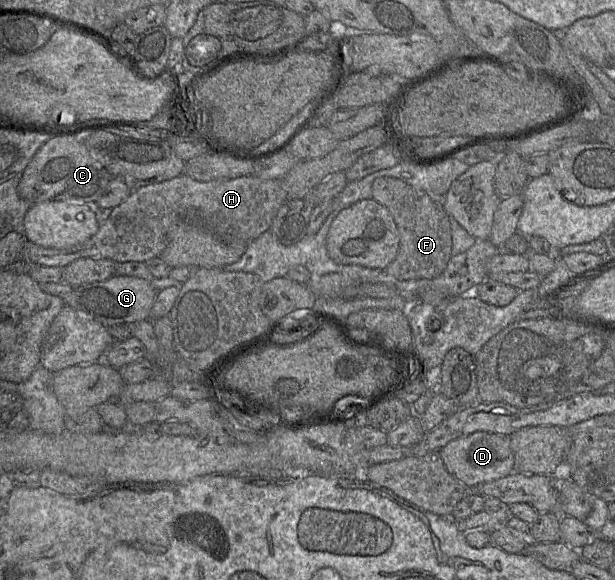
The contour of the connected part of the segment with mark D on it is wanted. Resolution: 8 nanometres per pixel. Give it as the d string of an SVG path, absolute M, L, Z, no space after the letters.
M477 431L450 441L439 451L446 470L466 488L492 482L515 471L514 454L508 435Z

